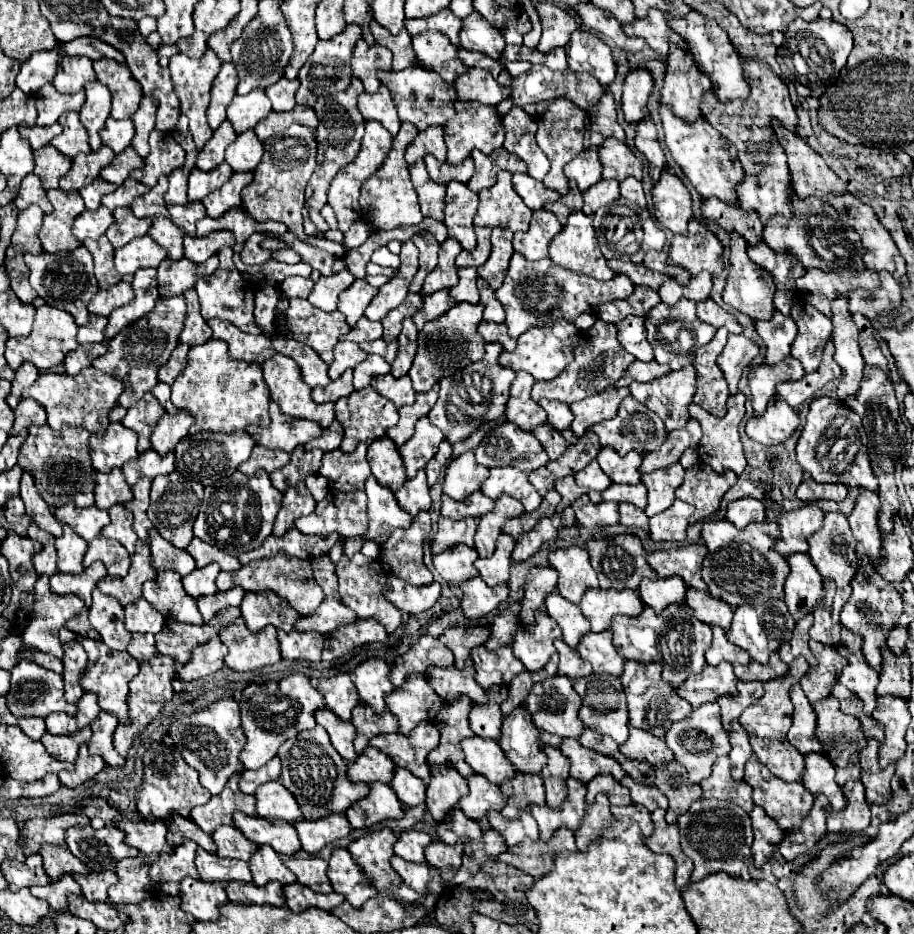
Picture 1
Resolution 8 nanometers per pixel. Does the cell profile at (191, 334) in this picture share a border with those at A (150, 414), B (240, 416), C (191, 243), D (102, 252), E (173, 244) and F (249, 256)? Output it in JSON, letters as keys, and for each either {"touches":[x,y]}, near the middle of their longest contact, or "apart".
{"A":"apart","B":{"touches":[202,343]},"C":"apart","D":"apart","E":"apart","F":"apart"}

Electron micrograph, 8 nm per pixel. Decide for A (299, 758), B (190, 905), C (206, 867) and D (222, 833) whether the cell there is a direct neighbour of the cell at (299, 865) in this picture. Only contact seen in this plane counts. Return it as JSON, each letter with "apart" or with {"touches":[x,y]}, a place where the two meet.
{"A":"apart","B":"apart","C":"apart","D":"apart"}

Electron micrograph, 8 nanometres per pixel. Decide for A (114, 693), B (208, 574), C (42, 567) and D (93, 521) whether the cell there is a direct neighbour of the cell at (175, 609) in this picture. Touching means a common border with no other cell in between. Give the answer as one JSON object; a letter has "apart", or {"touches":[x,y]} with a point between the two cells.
{"A":"apart","B":{"touches":[186,591]},"C":"apart","D":"apart"}

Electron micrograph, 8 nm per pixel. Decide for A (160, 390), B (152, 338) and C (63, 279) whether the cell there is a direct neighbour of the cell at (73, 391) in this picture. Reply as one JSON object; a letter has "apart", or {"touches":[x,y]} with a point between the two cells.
{"A":"apart","B":{"touches":[107,373]},"C":"apart"}

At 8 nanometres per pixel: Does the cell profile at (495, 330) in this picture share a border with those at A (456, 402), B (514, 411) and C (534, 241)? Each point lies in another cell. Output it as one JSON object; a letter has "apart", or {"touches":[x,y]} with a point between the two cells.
{"A":{"touches":[497,343]},"B":"apart","C":"apart"}

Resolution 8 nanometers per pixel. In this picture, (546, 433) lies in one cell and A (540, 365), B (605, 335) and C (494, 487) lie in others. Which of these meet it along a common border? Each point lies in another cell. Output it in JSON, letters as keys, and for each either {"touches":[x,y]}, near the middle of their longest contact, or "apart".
{"A":"apart","B":"apart","C":{"touches":[546,455]}}

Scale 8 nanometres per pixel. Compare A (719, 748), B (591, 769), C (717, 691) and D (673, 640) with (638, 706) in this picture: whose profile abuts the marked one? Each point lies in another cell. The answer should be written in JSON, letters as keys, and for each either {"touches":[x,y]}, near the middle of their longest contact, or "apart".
{"A":{"touches":[677,721]},"B":"apart","C":{"touches":[683,699]},"D":{"touches":[660,673]}}

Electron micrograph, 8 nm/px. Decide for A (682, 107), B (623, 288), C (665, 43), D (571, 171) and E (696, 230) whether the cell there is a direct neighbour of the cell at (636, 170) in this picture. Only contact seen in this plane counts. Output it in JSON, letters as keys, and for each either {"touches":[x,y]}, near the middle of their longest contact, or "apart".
{"A":"apart","B":"apart","C":"apart","D":{"touches":[599,163]},"E":"apart"}

